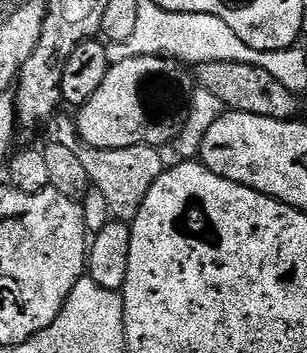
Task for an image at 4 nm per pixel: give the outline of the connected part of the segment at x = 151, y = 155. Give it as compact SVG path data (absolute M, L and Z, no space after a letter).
M58 118L52 124L52 142L65 145L77 151L79 159L89 174L89 182L99 193L107 196L110 216L117 221L131 221L139 213L147 193L151 193L151 185L159 181L159 177L167 169L167 162L156 147L148 147L140 143L127 149L95 149L83 145L77 134L77 124L72 118Z

